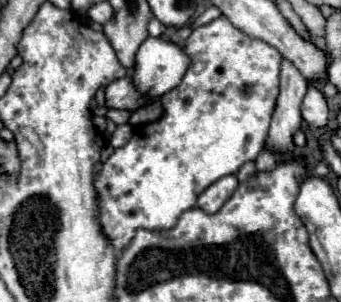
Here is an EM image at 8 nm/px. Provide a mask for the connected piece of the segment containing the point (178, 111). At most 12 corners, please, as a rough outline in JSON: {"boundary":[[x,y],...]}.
{"boundary":[[194,28],[162,118],[96,176],[116,250],[264,148],[282,56]]}

